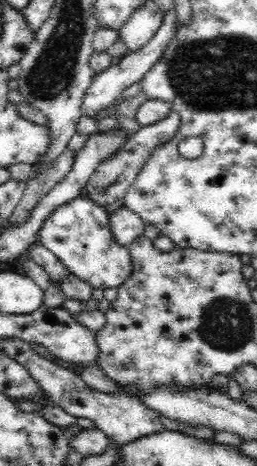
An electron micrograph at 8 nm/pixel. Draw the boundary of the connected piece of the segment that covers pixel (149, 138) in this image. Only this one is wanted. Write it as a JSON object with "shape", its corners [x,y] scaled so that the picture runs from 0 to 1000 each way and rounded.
{"shape":[[[661,240],[638,255],[603,266],[549,273],[494,298],[494,305],[428,341],[405,343],[350,378],[350,388],[331,397],[342,425],[409,446],[412,457],[432,459],[486,440],[494,406],[525,391],[541,367],[553,367],[568,345],[591,341],[591,333],[630,320],[693,283],[704,251],[693,240]]]}

